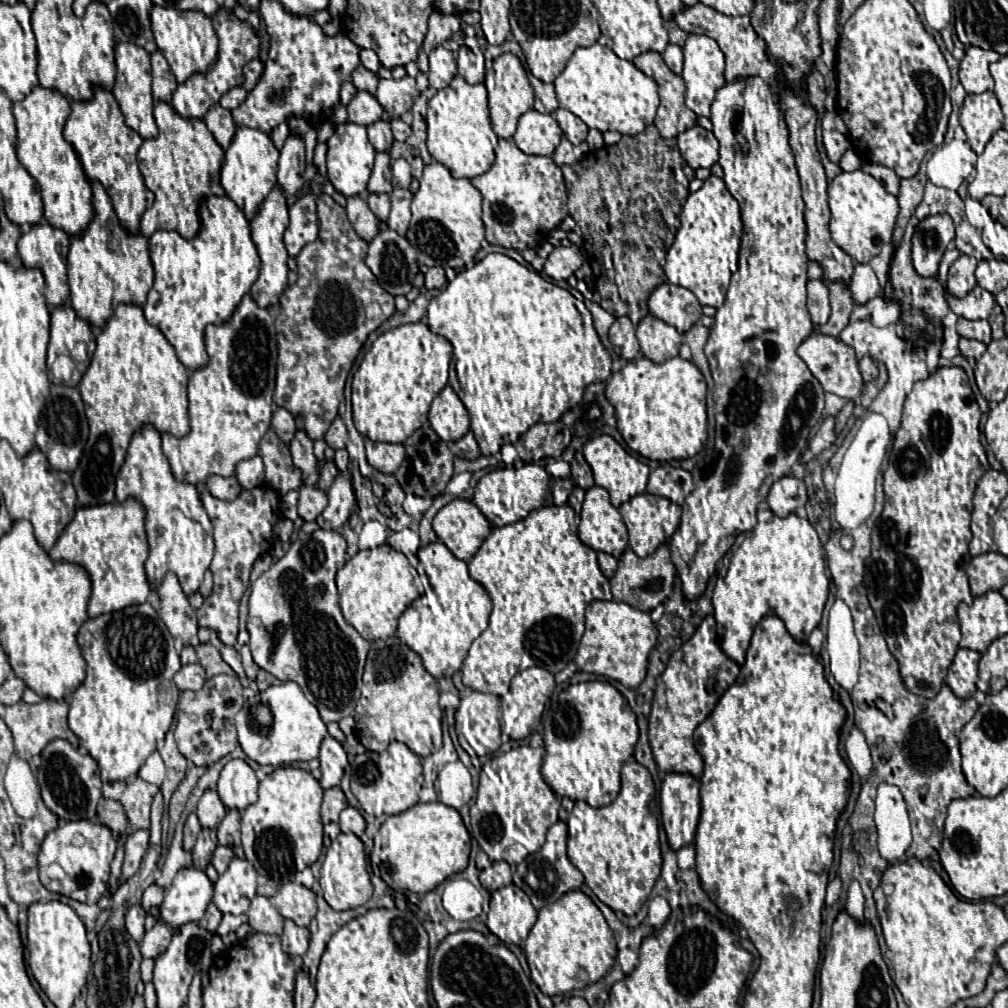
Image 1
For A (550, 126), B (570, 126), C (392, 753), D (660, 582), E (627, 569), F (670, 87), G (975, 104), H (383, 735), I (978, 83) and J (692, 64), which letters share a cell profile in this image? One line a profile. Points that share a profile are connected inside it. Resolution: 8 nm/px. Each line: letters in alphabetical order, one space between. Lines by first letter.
A
B
C
D E
F
G
H
I
J

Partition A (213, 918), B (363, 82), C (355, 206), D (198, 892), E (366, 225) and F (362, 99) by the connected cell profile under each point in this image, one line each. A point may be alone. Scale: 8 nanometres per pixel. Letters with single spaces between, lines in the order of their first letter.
A
B
C E
D
F

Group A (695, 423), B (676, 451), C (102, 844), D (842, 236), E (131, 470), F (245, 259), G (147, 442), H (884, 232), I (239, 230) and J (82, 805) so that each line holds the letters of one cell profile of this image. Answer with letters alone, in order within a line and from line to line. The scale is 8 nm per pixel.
A B
C
D H
E G
F I
J

